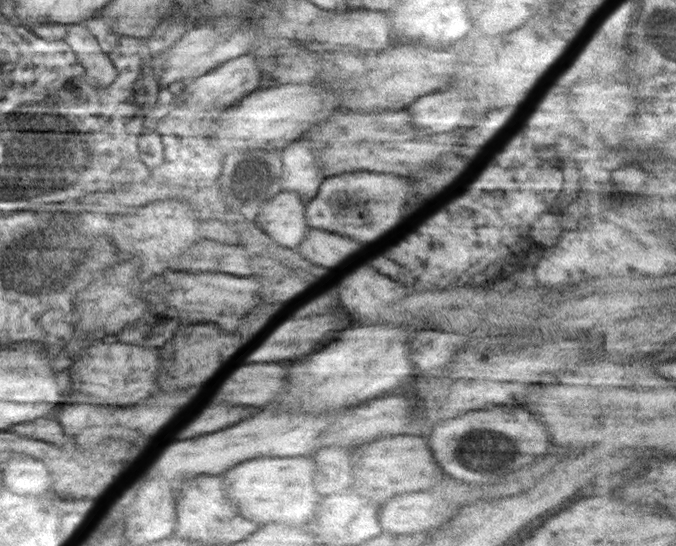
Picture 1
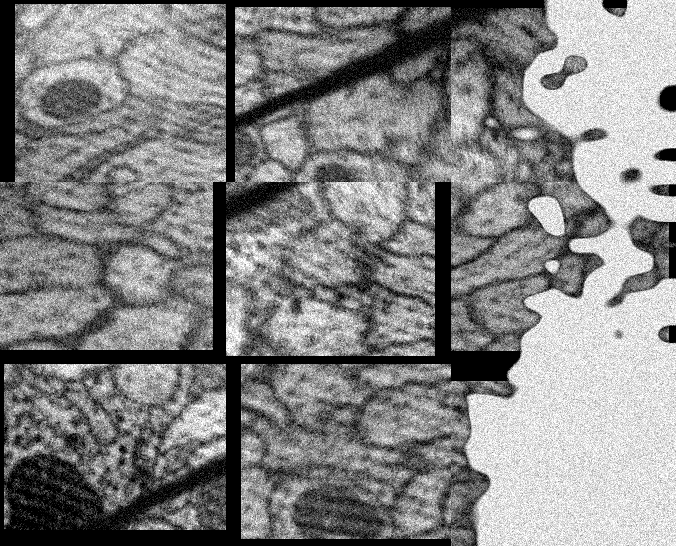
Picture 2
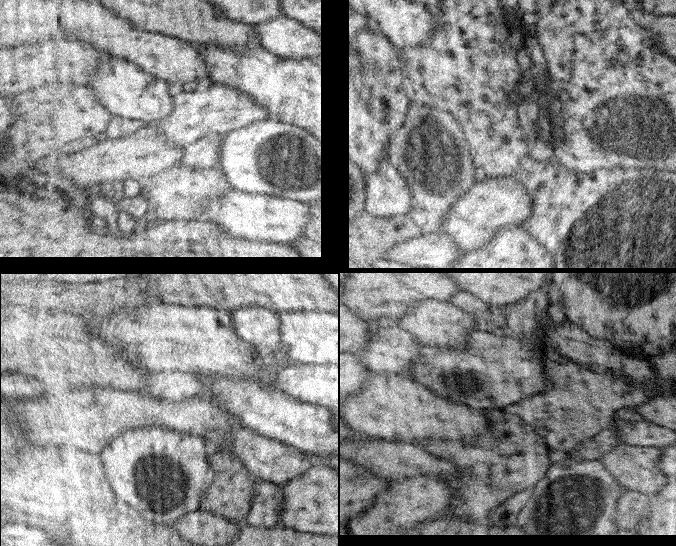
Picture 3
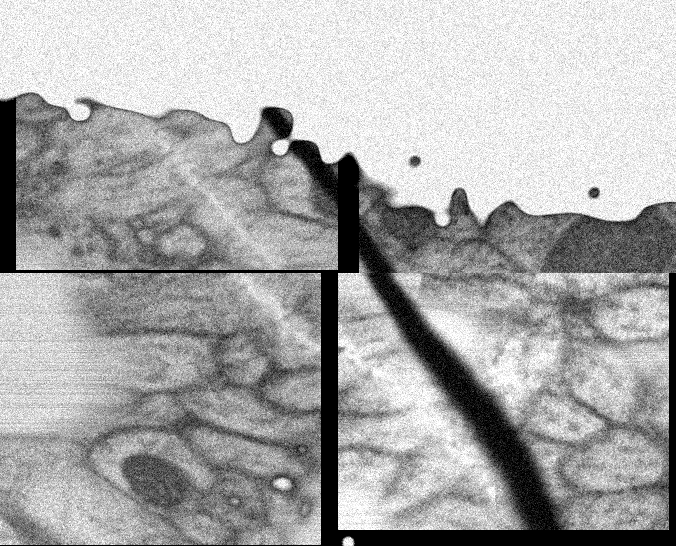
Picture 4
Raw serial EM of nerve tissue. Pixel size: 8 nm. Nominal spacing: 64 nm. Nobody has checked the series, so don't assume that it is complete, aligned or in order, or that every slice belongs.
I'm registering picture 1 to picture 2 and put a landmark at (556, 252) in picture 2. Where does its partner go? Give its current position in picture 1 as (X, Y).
(328, 436)

